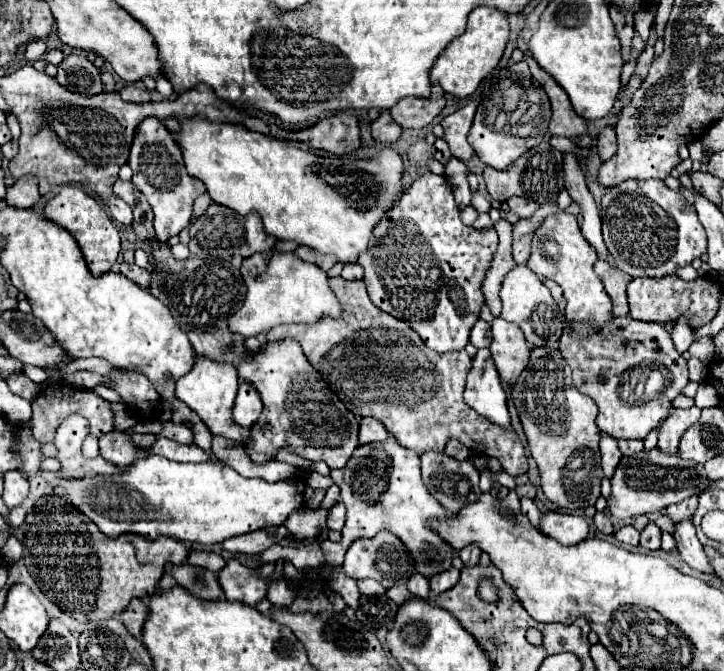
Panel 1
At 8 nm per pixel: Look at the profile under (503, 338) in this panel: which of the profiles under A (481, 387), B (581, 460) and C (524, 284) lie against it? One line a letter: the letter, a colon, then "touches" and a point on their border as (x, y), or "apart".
A: touches (494, 363)
B: touches (525, 366)
C: touches (519, 327)

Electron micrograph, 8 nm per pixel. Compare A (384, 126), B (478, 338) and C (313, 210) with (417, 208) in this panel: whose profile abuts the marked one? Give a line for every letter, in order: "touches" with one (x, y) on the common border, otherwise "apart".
A: apart
B: touches (471, 329)
C: touches (377, 225)

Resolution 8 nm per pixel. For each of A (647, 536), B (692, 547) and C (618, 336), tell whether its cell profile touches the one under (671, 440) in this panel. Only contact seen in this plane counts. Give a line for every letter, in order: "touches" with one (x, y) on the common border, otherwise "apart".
A: apart
B: apart
C: touches (665, 418)

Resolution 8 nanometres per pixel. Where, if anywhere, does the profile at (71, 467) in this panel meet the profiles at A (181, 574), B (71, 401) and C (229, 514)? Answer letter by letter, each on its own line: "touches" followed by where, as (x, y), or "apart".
A: apart
B: touches (70, 415)
C: touches (92, 475)

